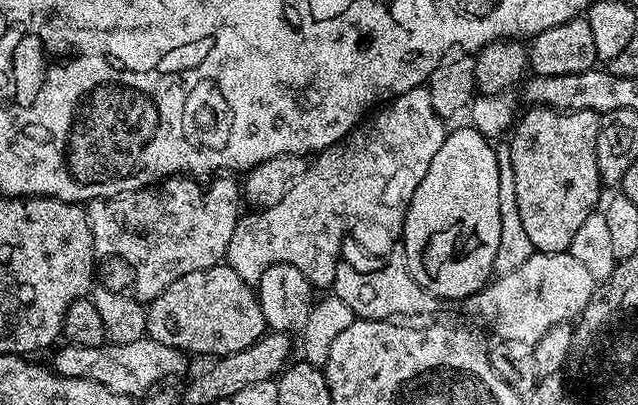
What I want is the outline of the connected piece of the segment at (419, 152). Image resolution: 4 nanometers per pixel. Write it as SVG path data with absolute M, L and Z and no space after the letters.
M426 85L390 99L354 130L350 130L340 142L335 142L314 155L305 176L301 176L301 180L297 180L297 184L293 184L293 188L285 192L285 197L278 204L273 204L273 208L252 209L247 212L251 214L244 213L240 217L237 228L233 228L233 240L229 240L226 265L231 266L233 272L241 276L241 280L258 284L262 282L263 275L270 266L284 262L300 270L312 287L331 288L335 285L337 268L341 261L339 253L343 250L343 237L347 230L355 226L360 244L371 254L387 254L394 246L396 249L403 237L403 221L413 200L413 192L417 192L417 184L421 184L425 172L429 172L429 164L433 156L437 156L437 148L441 148L443 143L443 126L444 119L433 112L431 92Z

